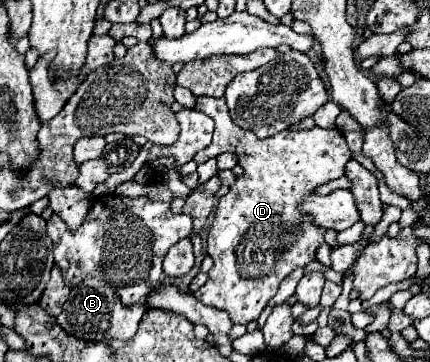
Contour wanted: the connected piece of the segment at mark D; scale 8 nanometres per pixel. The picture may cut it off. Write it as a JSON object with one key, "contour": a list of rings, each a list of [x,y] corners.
{"contour":[[[196,99],[196,109],[206,113],[214,119],[214,139],[212,143],[200,151],[194,161],[197,164],[206,162],[210,158],[217,157],[225,151],[234,151],[238,155],[238,161],[244,169],[244,175],[236,179],[234,187],[230,189],[228,197],[220,197],[218,209],[214,215],[214,223],[208,233],[206,241],[206,253],[212,257],[214,267],[208,271],[208,281],[204,287],[200,287],[194,295],[202,303],[222,309],[230,315],[232,323],[248,325],[250,321],[258,319],[268,301],[276,295],[280,281],[292,273],[298,265],[308,265],[316,257],[316,249],[320,243],[324,243],[324,233],[320,227],[312,227],[308,215],[298,211],[298,201],[306,195],[314,193],[314,189],[322,183],[328,183],[332,179],[338,179],[344,175],[344,165],[348,163],[350,149],[346,145],[344,135],[338,129],[308,129],[308,131],[280,131],[272,139],[256,139],[252,131],[240,129],[236,123],[232,123],[226,99]]]}

